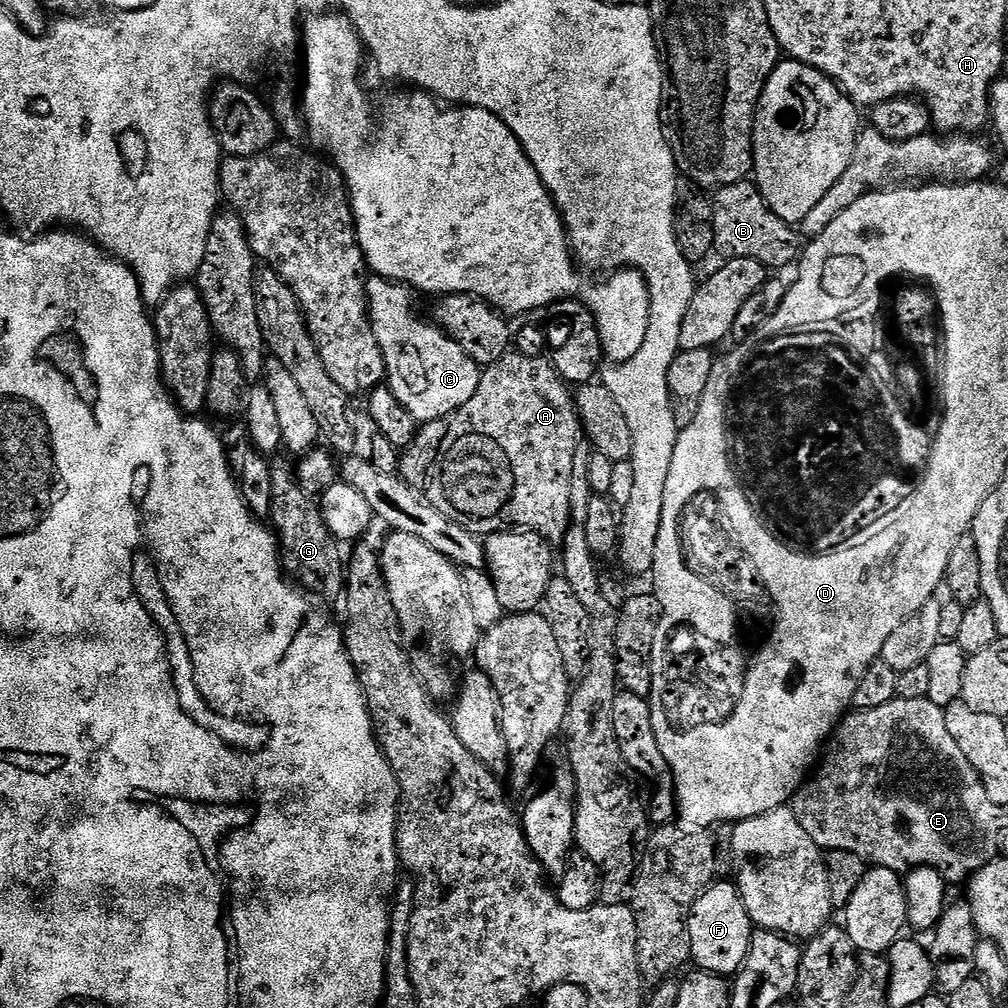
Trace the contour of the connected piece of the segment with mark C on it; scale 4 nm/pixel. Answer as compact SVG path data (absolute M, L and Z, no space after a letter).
M375 274L368 278L368 318L372 321L372 329L378 338L378 346L384 355L384 370L386 373L387 387L391 388L396 395L396 400L408 410L417 421L427 422L437 420L443 416L449 416L452 409L457 412L474 394L480 385L481 369L454 342L445 334L444 329L437 328L435 323L427 319L419 320L416 312L412 309L413 293L405 285L397 284L395 280L387 280L384 276Z

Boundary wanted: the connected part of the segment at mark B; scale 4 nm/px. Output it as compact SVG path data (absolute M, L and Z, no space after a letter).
M739 180L736 184L722 186L715 189L711 201L714 210L715 251L721 252L721 257L754 258L754 262L762 262L769 270L797 263L802 252L797 229L774 214L755 183Z

